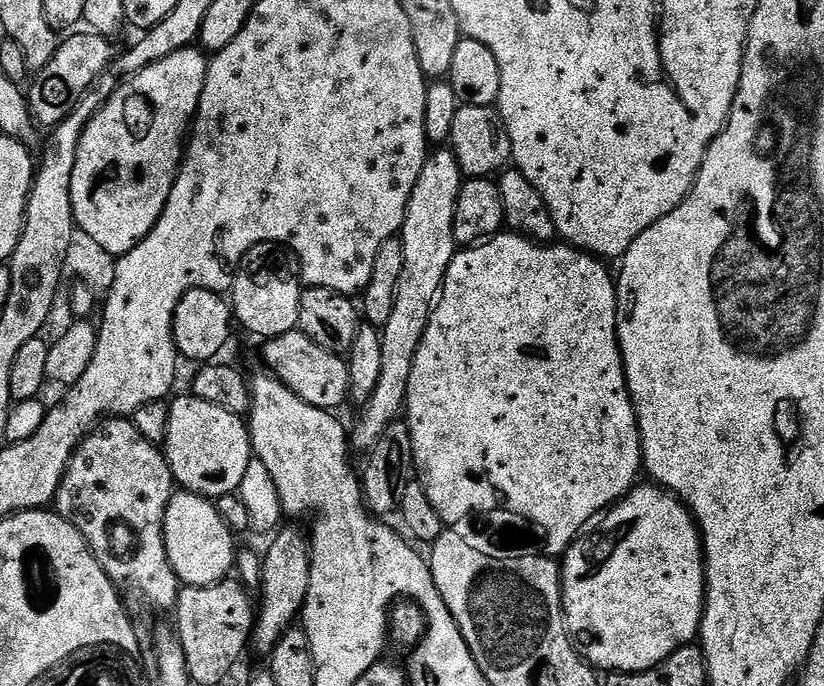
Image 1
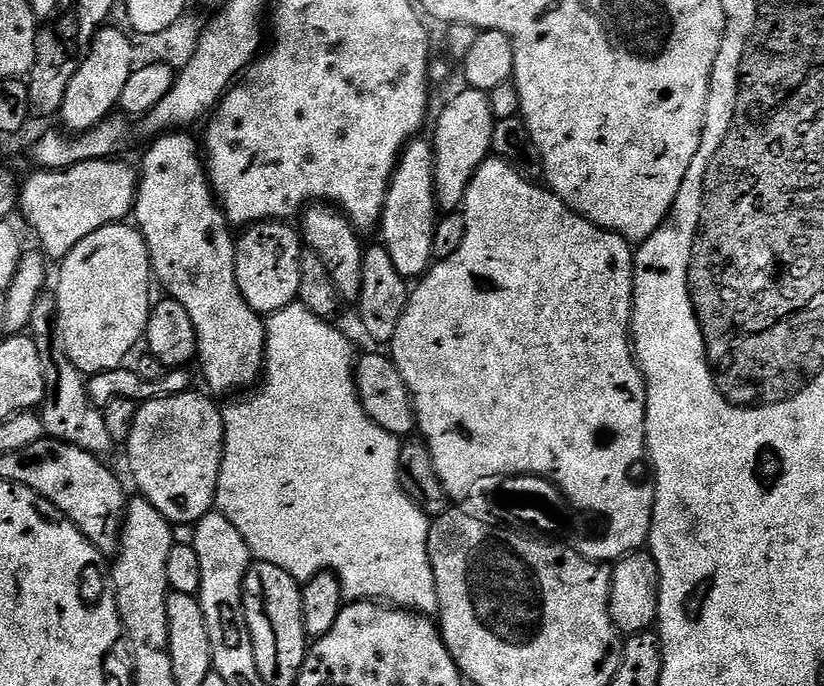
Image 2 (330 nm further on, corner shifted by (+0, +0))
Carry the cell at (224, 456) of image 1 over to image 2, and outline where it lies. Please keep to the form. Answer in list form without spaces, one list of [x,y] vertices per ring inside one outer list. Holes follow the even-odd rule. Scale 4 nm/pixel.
[[[189,390],[177,396],[143,401],[126,445],[128,468],[140,487],[137,488],[139,495],[149,500],[173,525],[195,525],[207,512],[213,511],[216,503],[218,474],[224,453],[224,413],[221,405],[212,401],[215,399],[211,395],[203,395],[199,396],[196,390]]]

